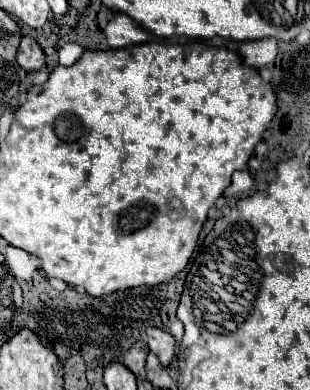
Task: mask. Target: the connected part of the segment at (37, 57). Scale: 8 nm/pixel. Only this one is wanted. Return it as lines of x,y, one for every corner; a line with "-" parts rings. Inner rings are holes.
23,37
21,45
19,45
19,53
17,53
17,63
25,69
25,71
37,71
43,67
45,63
45,55
41,51
41,47
37,45
37,41
33,37

